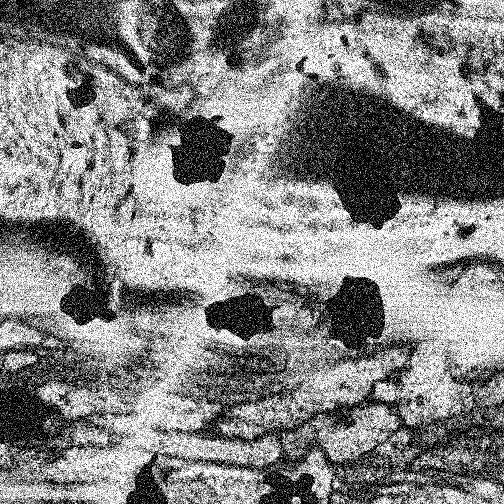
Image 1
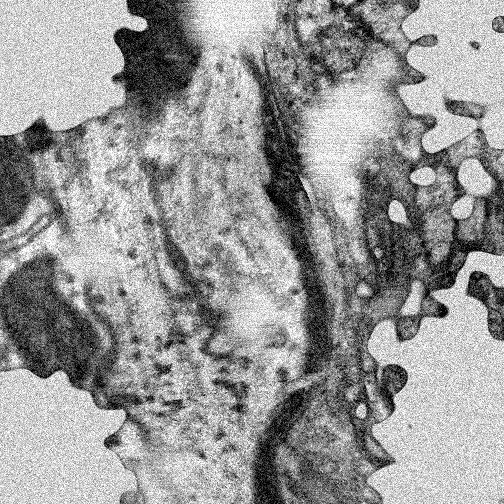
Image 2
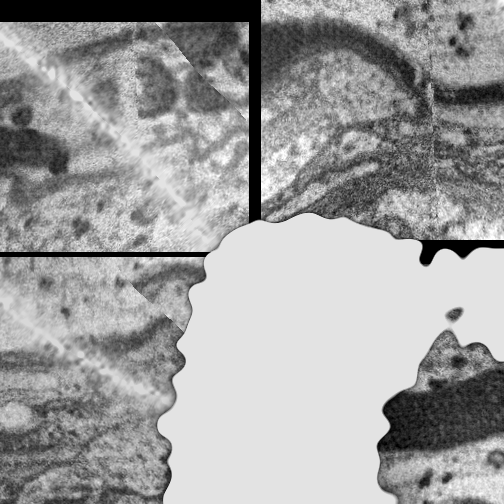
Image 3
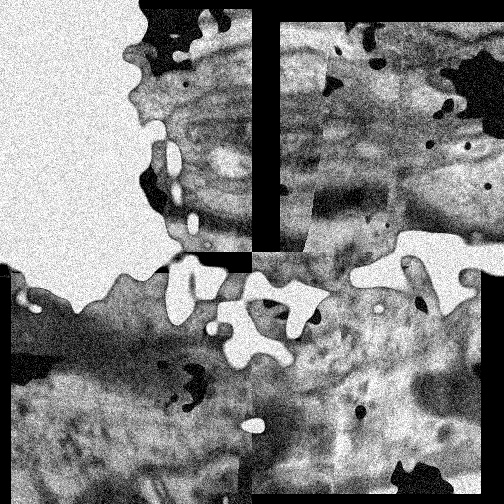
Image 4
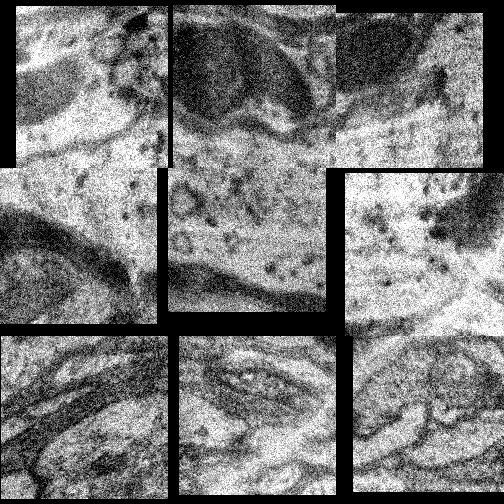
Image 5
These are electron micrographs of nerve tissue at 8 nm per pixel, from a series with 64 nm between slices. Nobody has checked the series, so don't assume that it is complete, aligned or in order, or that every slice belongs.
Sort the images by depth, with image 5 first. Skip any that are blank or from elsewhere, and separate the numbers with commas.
5, 2, 4, 3, 1

